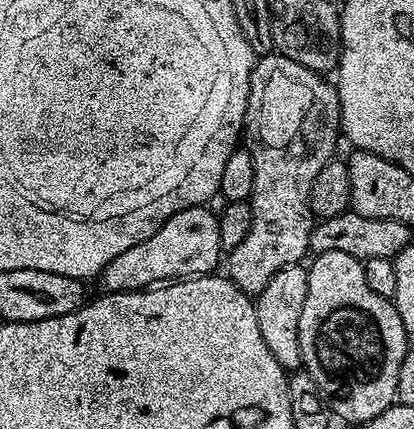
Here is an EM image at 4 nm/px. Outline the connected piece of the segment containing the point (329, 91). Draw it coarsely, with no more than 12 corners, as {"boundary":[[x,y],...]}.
{"boundary":[[257,57],[243,145],[250,236],[227,277],[255,296],[303,263],[314,176],[341,141],[327,77]]}

